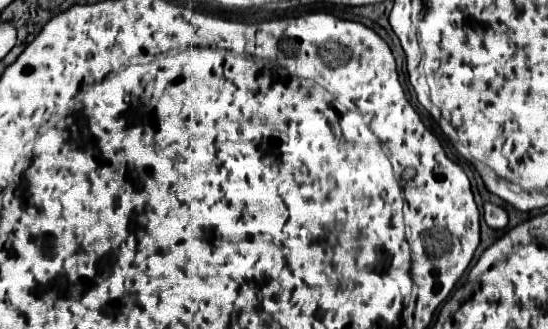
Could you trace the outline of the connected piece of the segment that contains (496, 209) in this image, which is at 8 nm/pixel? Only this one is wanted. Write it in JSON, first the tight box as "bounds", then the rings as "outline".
{"bounds":[483,202,507,228],"outline":[[[485,202],[483,206],[483,218],[489,228],[505,228],[507,226],[507,212],[501,206],[495,206],[491,202]]]}

